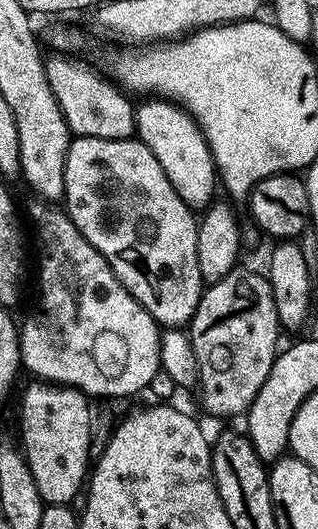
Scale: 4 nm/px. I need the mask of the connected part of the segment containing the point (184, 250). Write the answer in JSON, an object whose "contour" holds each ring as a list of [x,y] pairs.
{"contour":[[[138,138],[72,139],[65,162],[67,216],[109,262],[136,302],[167,330],[190,325],[205,287],[198,269],[196,213],[173,190],[161,162]]]}

